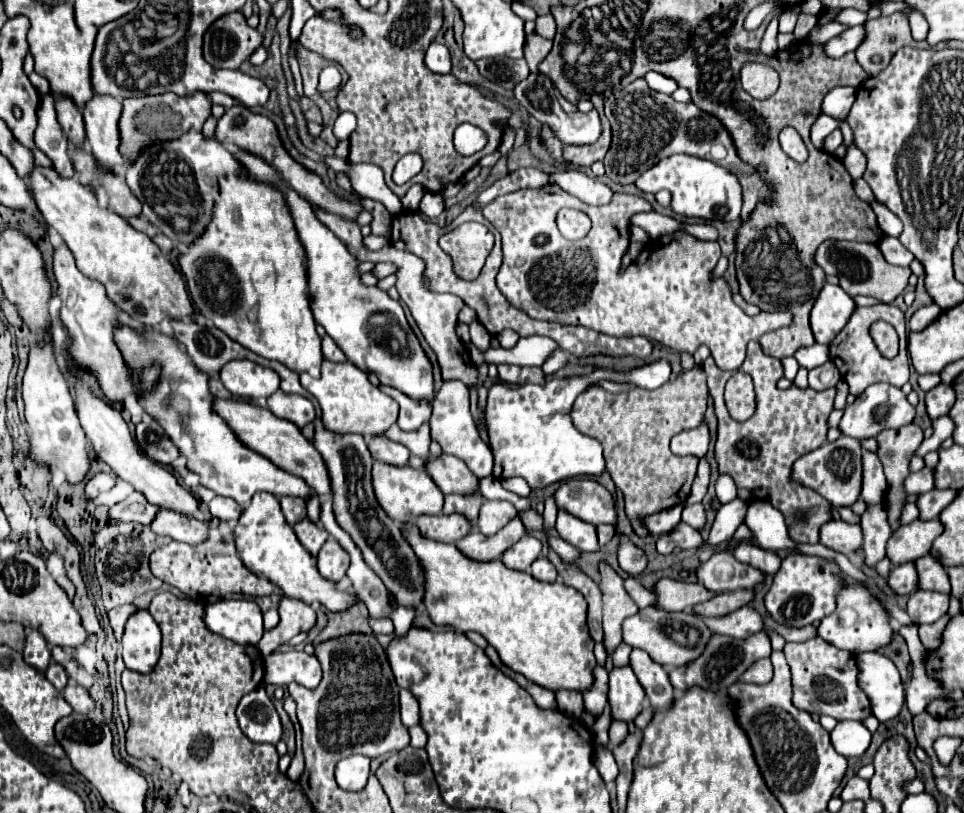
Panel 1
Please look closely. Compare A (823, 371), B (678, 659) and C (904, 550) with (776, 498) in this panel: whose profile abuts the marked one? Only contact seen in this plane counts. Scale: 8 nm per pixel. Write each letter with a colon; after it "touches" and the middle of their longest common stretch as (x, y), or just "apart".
A: touches (822, 389)
B: apart
C: apart

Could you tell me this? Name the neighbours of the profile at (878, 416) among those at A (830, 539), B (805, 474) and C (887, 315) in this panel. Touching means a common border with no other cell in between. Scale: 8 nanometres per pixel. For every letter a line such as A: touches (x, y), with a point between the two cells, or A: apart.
A: apart
B: touches (851, 437)
C: touches (876, 383)

